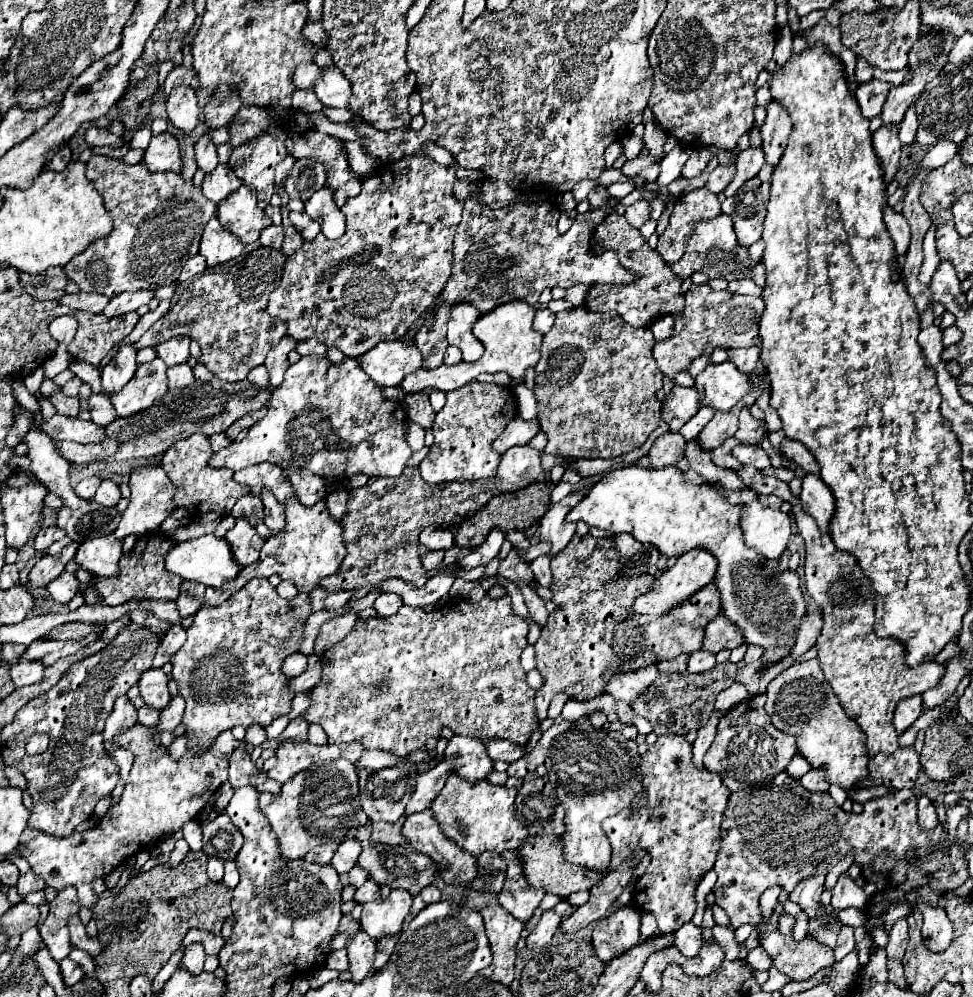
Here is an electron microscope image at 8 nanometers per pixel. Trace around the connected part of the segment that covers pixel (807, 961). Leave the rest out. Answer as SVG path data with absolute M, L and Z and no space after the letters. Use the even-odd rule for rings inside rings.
M777 905L773 919L761 931L761 947L773 957L777 969L793 981L805 981L815 975L819 967L831 967L835 959L829 947L819 945L809 937L795 943L793 935L781 935L777 931L777 917L781 911L783 907Z

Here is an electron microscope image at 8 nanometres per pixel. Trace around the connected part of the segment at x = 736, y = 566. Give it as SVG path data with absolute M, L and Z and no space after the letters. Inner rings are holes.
M641 465L615 469L595 483L565 519L585 521L589 527L599 527L609 535L631 533L637 541L655 545L665 557L683 555L693 547L711 551L719 561L715 585L721 591L723 615L743 631L747 643L759 647L787 643L805 613L797 573L779 571L777 561L763 559L743 543L739 507L727 503L721 487L685 483L683 471L675 465L663 469L645 469Z

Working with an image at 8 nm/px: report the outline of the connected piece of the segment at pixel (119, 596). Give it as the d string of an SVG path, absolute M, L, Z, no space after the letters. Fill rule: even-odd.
M153 531L149 535L141 535L135 543L135 547L129 553L123 553L121 557L121 571L113 579L97 579L97 585L101 587L101 595L107 605L121 605L129 599L171 599L175 601L179 595L179 587L183 579L179 575L173 575L165 569L165 555L175 545L173 539L165 537L163 531ZM113 587L113 593L111 593Z

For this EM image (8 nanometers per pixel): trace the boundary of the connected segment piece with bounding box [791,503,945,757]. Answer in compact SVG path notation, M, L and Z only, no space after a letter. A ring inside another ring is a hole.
M791 503L797 529L805 541L805 587L811 599L821 607L823 629L817 639L819 663L839 697L845 713L857 721L867 735L867 751L873 757L879 751L893 753L897 743L897 731L893 727L893 711L903 697L919 695L941 681L945 667L937 661L925 661L923 667L907 667L905 645L891 637L877 637L873 631L875 597L873 585L865 579L857 561L837 551L829 535L823 535L815 521L801 509L801 503Z

